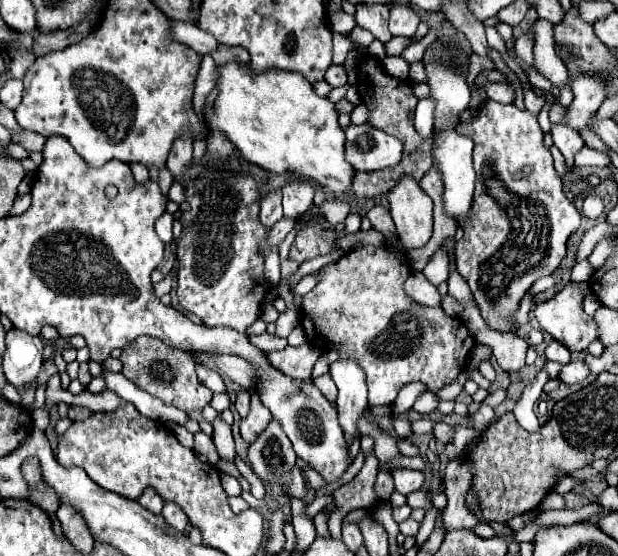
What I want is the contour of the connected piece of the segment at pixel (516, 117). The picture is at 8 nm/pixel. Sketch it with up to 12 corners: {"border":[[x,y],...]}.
{"border":[[489,99],[455,243],[487,325],[561,265],[581,215],[535,113]]}

